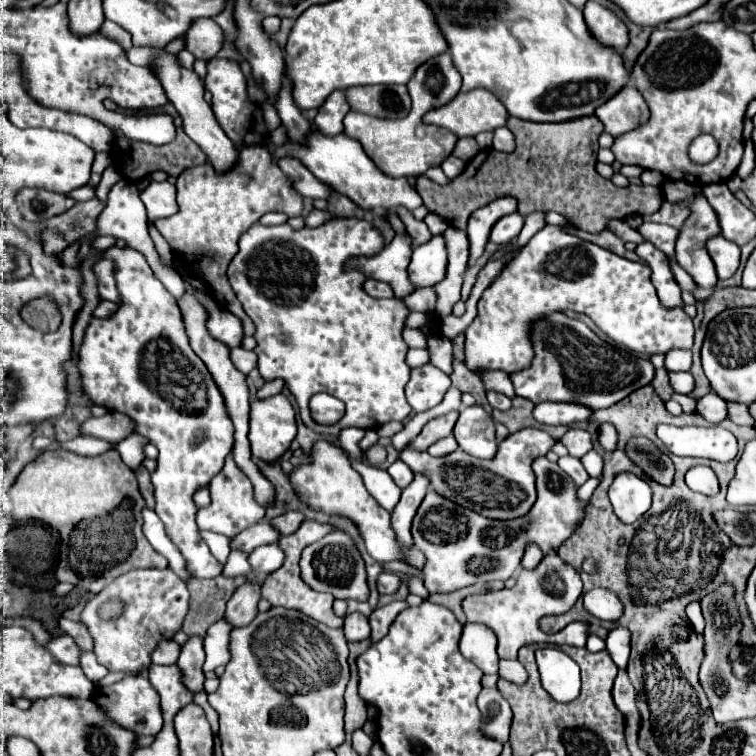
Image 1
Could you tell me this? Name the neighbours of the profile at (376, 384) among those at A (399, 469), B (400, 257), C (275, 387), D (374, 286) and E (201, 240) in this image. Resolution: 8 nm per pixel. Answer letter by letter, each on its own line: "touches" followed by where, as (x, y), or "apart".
A: apart
B: touches (366, 256)
C: touches (277, 378)
D: touches (373, 296)
E: touches (232, 287)

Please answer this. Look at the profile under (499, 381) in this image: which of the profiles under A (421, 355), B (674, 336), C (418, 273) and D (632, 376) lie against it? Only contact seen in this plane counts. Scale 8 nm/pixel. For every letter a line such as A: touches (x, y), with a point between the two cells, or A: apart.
A: apart
B: touches (495, 370)
C: apart
D: touches (512, 384)

